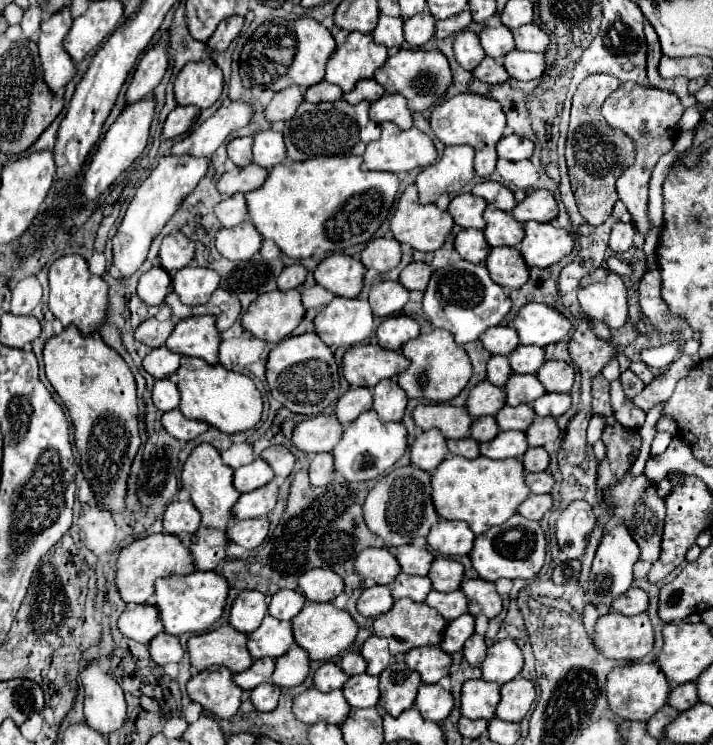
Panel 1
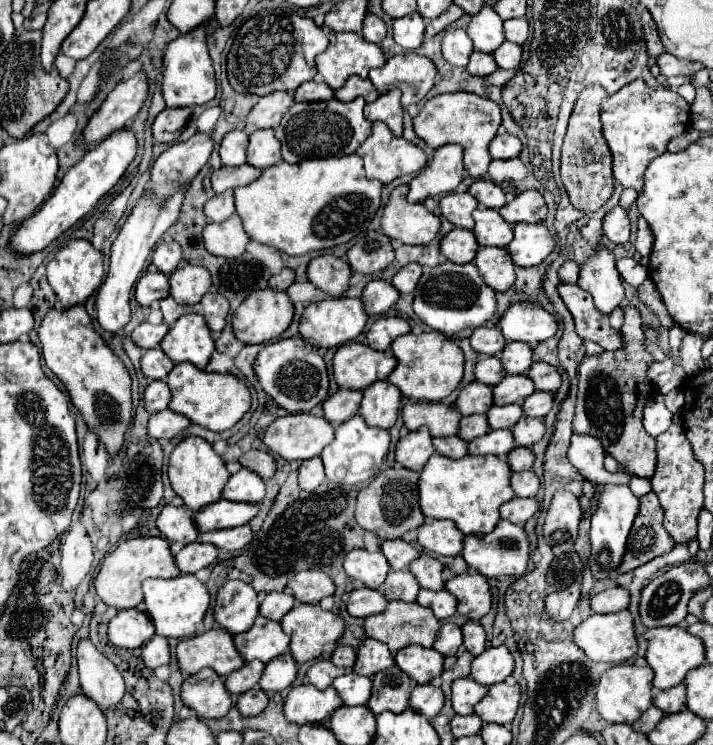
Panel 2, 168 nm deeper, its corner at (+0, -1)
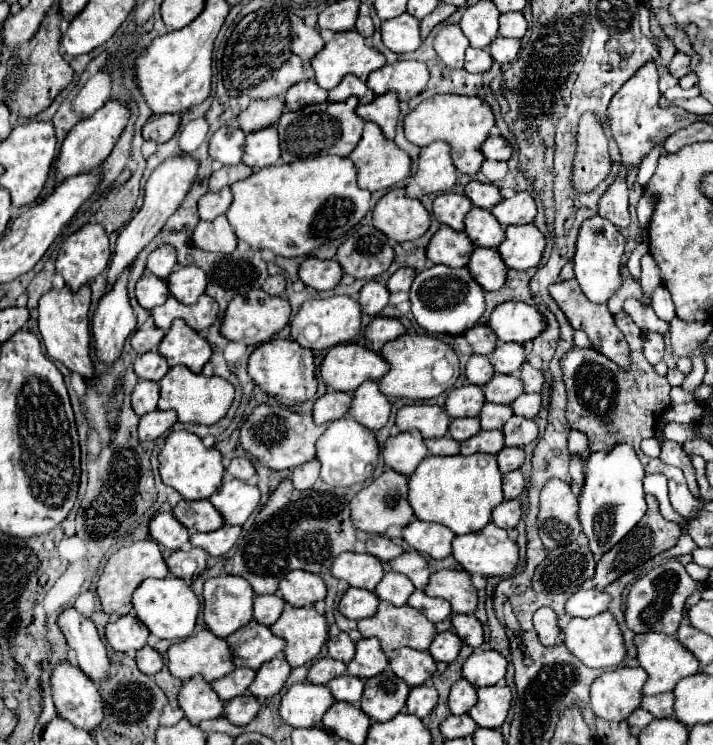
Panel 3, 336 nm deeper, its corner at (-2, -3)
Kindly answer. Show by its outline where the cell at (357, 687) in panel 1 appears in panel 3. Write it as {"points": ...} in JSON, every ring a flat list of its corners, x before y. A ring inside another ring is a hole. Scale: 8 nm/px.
{"points":[[344,674,344,676,336,676,334,680,330,680,328,688,330,688,334,700,358,704,362,698,362,692,364,692,364,680]]}

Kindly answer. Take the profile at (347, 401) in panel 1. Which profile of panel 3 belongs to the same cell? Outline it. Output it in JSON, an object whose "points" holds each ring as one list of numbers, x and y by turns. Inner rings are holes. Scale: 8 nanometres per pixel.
{"points":[[326,392,314,402,314,410,312,410,314,424,328,424,346,416,348,412,346,408,350,408,350,402,352,396,346,392]]}

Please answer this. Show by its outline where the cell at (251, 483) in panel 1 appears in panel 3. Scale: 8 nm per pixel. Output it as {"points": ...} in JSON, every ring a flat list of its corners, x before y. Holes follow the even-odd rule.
{"points":[[226,478,218,492,208,498,226,524,244,524,260,502,260,490,236,478]]}

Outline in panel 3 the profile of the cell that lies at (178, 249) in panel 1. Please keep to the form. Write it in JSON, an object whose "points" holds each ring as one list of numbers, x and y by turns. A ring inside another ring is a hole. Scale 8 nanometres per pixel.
{"points":[[164,244,156,250,152,250,150,256,148,256,146,266,154,276,166,278,176,268,176,250,174,250,174,246]]}

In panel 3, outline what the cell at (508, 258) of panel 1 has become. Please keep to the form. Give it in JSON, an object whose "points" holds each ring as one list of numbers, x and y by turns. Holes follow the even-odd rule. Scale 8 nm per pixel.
{"points":[[476,248,470,256,468,270,484,290,500,290,506,280,506,266,494,248]]}

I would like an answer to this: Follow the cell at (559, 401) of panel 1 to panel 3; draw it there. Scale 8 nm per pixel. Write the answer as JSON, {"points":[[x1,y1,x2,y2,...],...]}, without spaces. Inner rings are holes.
{"points":[[522,394,522,396,518,396,518,400,514,400,512,410,518,416,534,418,540,412,540,404,542,404,540,394]]}

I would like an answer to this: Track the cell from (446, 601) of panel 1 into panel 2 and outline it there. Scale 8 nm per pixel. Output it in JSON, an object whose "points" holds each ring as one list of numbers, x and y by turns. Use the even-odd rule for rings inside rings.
{"points":[[420,590,416,602,420,606,428,606,438,620,450,618,456,614,456,598,452,598,452,594,448,594,446,590,440,590,440,592]]}

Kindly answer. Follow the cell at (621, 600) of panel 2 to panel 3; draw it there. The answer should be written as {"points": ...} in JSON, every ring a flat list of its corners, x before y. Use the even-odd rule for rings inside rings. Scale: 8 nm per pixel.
{"points":[[580,588,566,600,566,614,568,616,580,616,580,618,592,618,608,608,610,596,602,590,594,588]]}

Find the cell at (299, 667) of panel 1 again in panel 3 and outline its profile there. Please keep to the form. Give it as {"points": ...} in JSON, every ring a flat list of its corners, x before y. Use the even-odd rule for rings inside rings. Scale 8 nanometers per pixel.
{"points":[[276,656,274,660,270,660,270,662,262,664,262,668,258,668,256,678,250,684,248,692,260,700,270,698,282,690,288,676,290,676,290,664,286,662,284,656]]}

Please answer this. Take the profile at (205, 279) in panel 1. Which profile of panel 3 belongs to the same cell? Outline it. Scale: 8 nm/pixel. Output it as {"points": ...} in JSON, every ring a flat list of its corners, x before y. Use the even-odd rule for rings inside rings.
{"points":[[184,266,176,268,168,278,166,278,170,294,182,302,182,304,194,304,198,296,204,294,206,290,206,274,198,266]]}

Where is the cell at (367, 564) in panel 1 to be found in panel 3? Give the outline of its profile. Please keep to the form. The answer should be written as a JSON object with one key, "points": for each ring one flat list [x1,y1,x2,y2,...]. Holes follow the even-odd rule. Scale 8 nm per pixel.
{"points":[[344,552,336,556,330,572,334,578,346,580,350,586,358,586,366,590,374,590,384,576,382,562,376,556,358,554,358,552]]}

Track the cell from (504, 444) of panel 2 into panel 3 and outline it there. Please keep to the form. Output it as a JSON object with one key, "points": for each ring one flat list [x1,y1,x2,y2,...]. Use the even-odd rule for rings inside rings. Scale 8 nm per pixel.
{"points":[[480,430,478,436,472,436,464,442,460,442,460,454,476,454,476,452,486,452,486,454,498,454,504,446,504,436,500,430,490,430,484,432]]}

